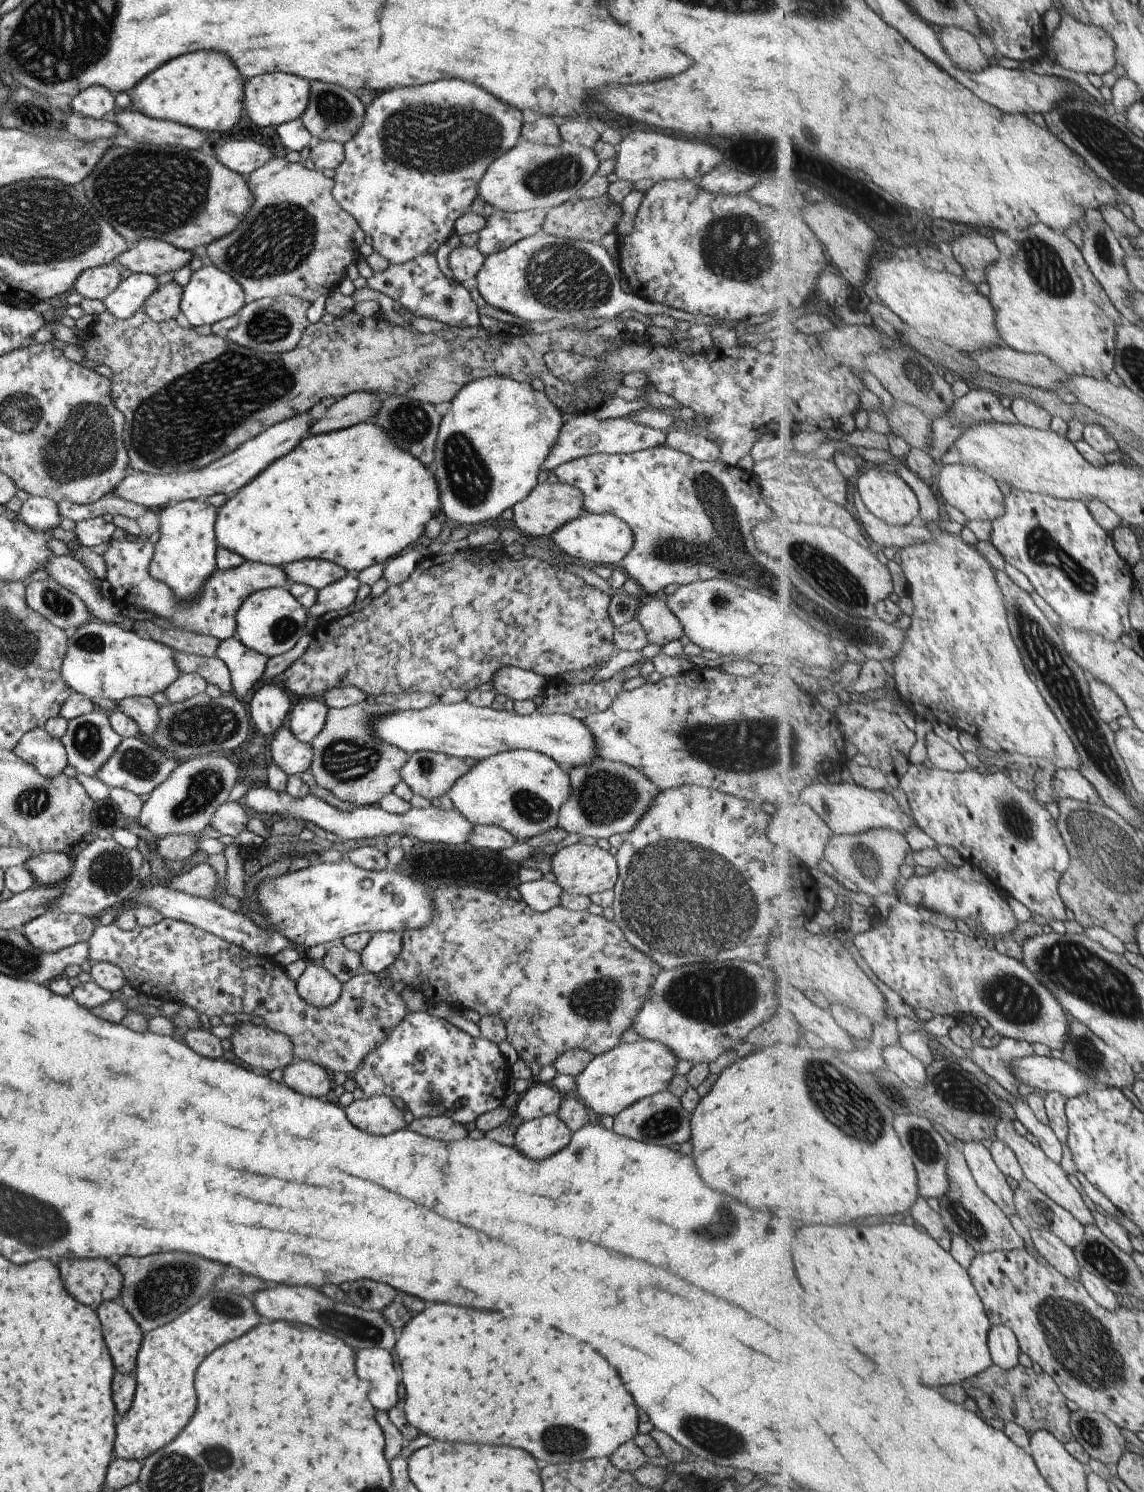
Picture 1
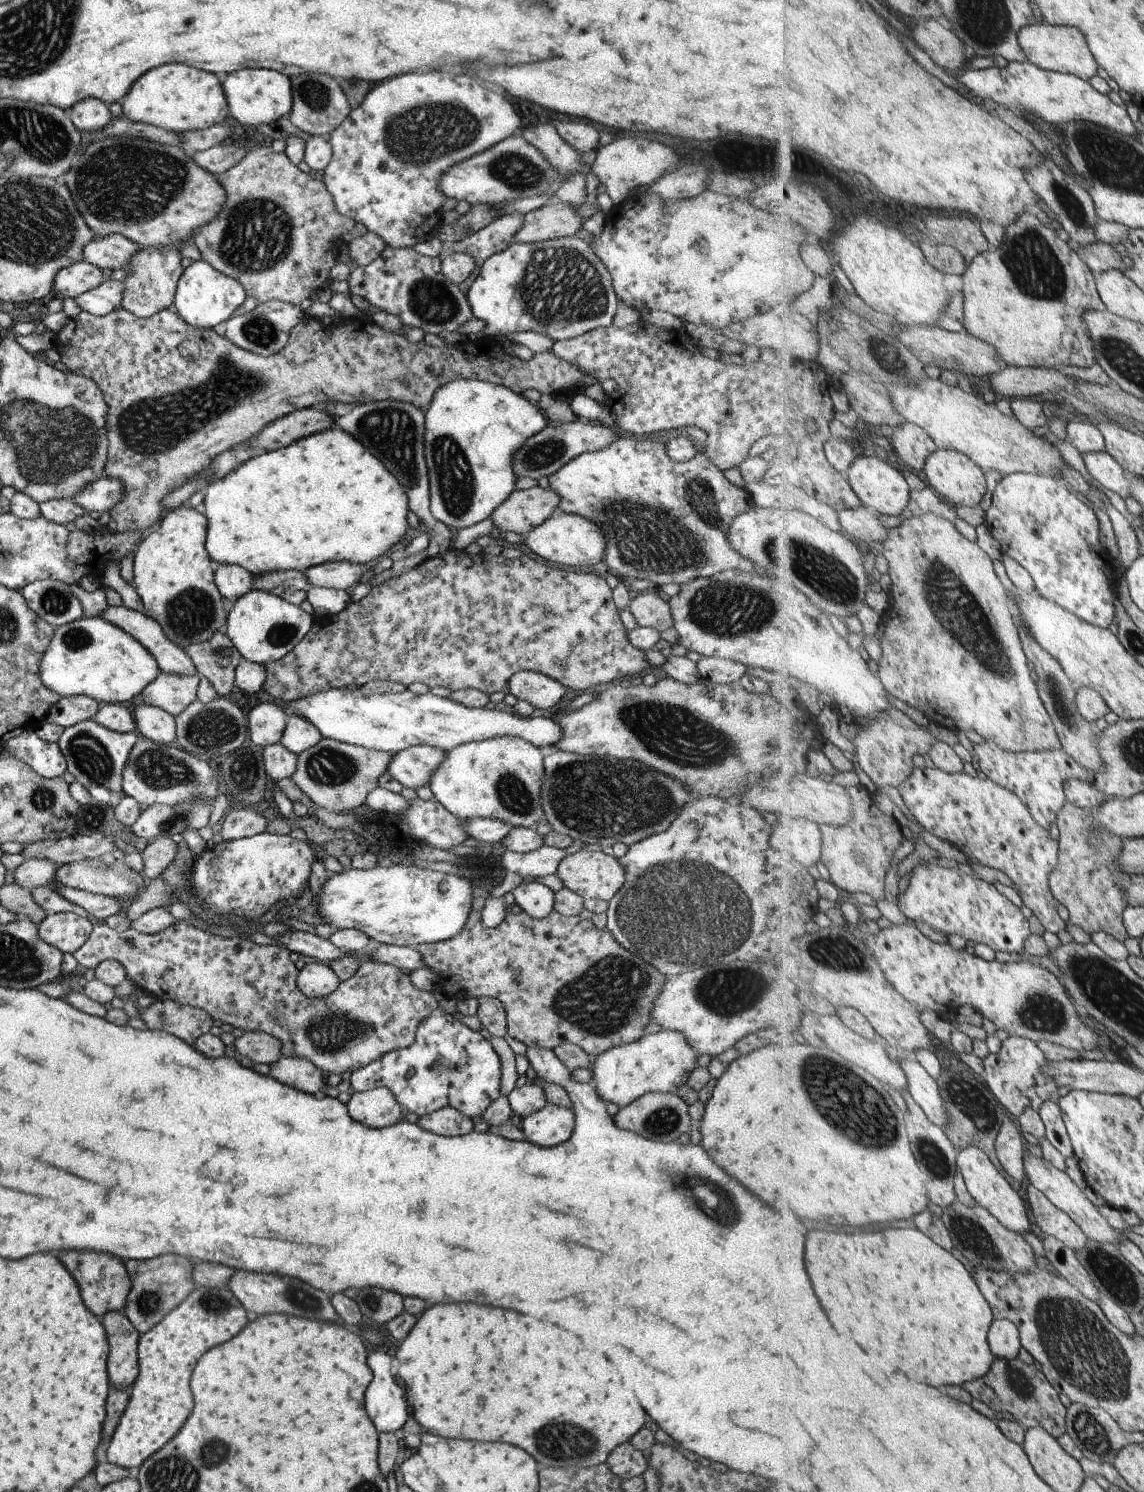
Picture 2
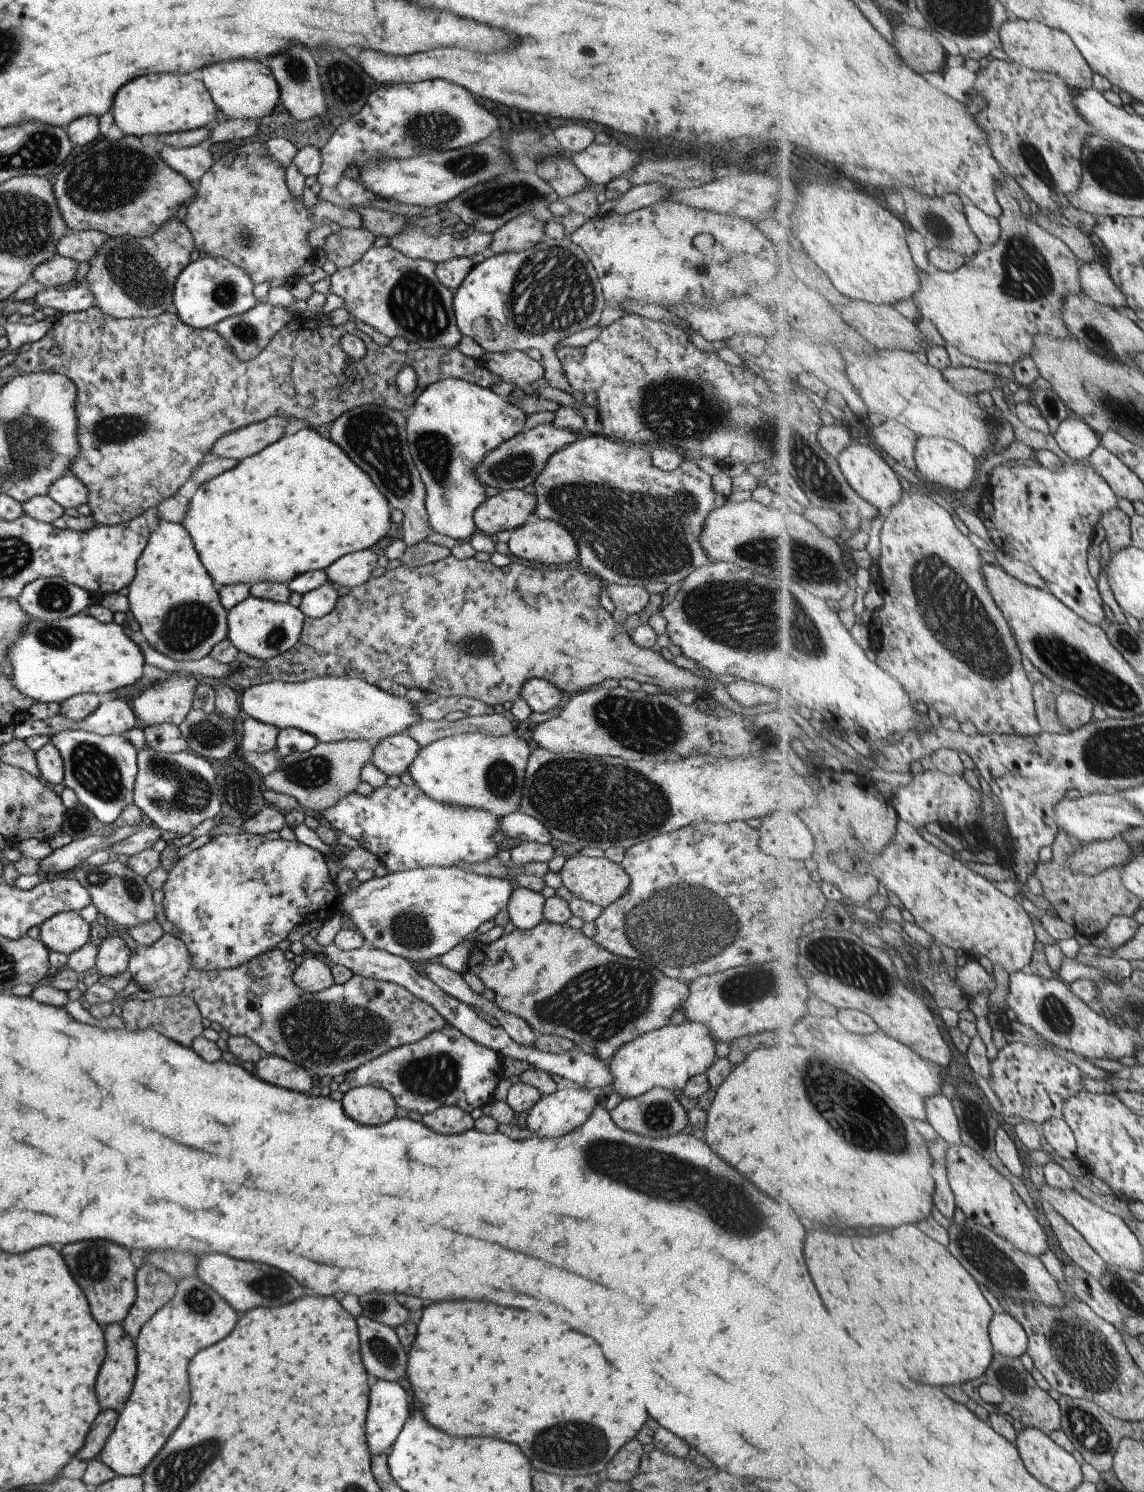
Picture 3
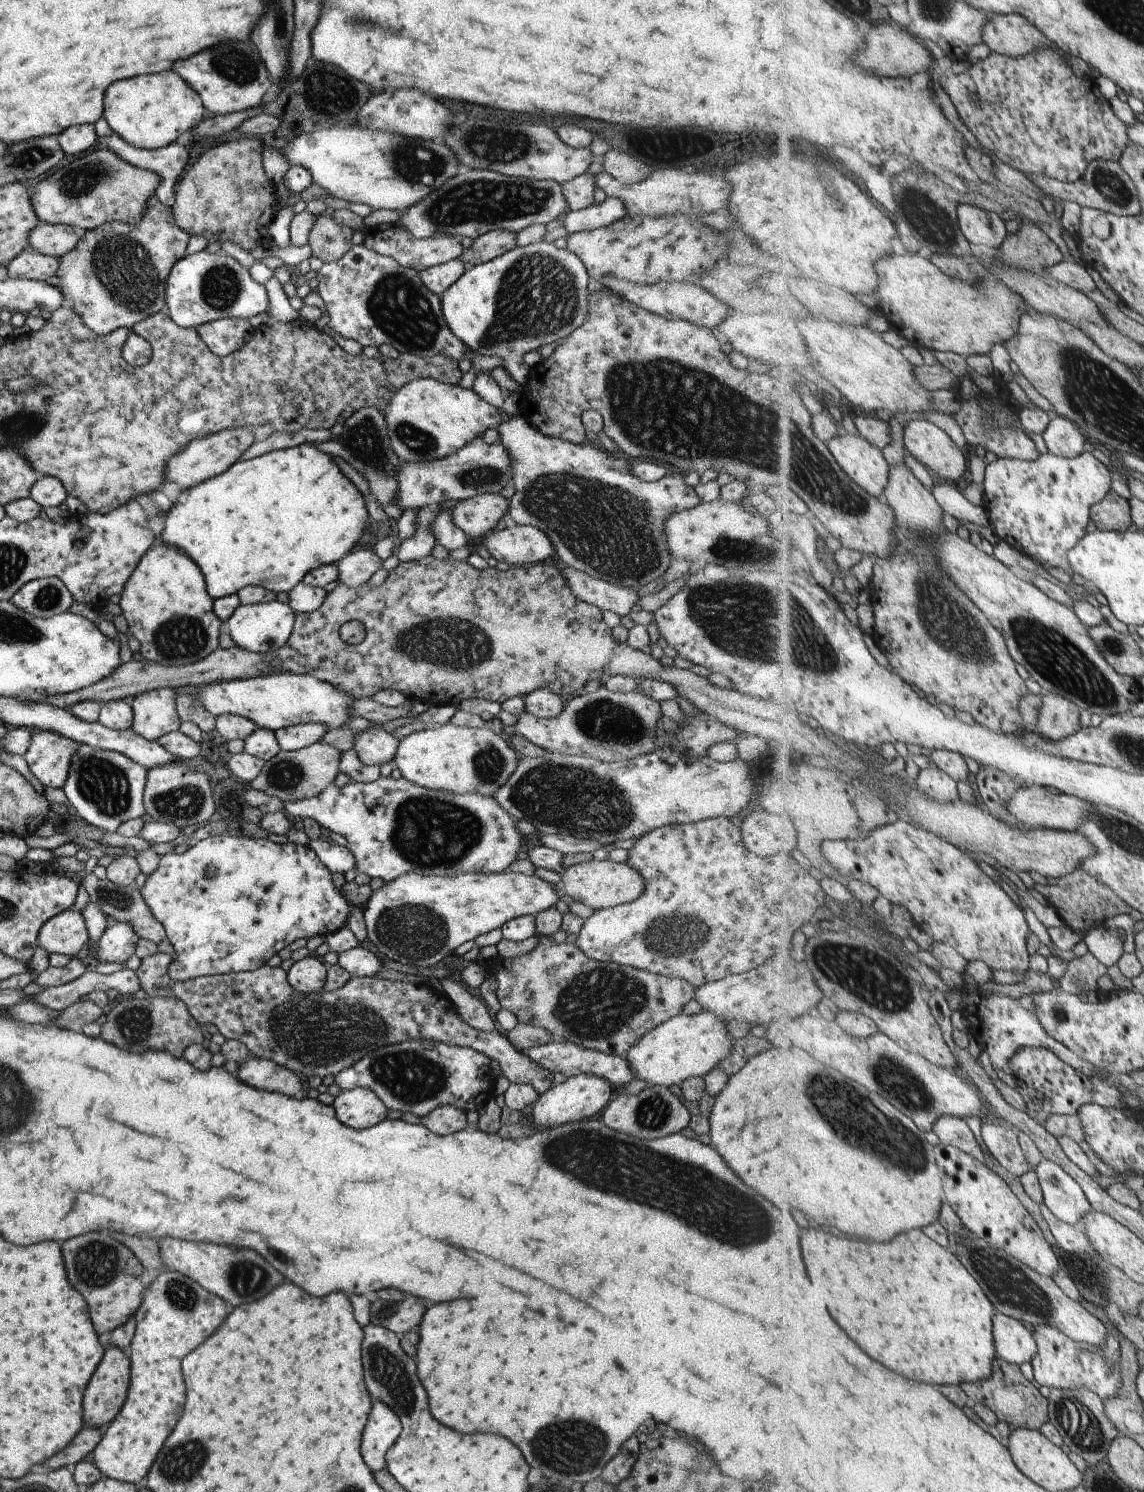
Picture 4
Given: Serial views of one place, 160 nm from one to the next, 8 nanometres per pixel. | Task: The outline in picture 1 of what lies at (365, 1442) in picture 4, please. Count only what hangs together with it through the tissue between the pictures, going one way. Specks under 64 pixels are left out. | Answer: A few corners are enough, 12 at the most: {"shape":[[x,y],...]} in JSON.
{"shape":[[353,1350],[357,1378],[369,1402],[387,1413],[400,1401],[393,1353]]}

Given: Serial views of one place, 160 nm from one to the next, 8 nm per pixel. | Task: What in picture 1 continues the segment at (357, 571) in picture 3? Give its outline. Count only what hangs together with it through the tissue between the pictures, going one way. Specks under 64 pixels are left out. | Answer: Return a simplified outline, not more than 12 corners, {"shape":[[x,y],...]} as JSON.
{"shape":[[325,559],[283,565],[288,585],[316,591],[347,574]]}

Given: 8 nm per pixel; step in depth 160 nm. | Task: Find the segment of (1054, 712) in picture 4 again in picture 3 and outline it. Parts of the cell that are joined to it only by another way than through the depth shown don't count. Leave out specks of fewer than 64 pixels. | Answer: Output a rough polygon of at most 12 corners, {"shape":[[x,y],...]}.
{"shape":[[1060,691],[1058,715],[1076,731],[1093,718],[1094,704],[1071,691]]}

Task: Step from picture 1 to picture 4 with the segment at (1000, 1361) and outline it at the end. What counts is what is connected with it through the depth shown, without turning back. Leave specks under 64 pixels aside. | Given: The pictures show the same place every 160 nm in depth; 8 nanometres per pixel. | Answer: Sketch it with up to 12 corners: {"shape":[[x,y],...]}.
{"shape":[[994,1316],[997,1356],[1018,1365],[1038,1351],[1034,1334]]}

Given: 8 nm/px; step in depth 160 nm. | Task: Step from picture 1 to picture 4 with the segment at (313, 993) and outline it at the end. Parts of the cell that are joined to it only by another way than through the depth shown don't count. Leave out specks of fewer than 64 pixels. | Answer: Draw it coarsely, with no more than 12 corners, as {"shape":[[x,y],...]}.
{"shape":[[313,953],[294,962],[287,982],[300,993],[323,990],[327,965]]}

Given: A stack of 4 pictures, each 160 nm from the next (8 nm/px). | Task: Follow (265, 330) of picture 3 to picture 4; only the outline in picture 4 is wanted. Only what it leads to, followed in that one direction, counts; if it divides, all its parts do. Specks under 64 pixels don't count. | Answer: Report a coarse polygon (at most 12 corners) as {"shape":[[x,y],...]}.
{"shape":[[245,319],[196,326],[218,357],[238,351],[252,335]]}

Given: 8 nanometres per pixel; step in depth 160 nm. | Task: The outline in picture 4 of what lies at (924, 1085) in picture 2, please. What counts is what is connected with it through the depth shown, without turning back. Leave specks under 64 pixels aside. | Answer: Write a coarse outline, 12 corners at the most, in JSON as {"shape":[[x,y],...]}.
{"shape":[[939,1117],[940,1144],[960,1148],[986,1164],[973,1130],[961,1117]]}

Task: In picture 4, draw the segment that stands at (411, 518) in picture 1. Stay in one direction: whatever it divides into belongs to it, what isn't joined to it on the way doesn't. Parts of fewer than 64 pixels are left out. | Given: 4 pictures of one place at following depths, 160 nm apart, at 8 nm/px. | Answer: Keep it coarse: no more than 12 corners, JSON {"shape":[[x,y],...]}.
{"shape":[[313,443],[183,489],[161,531],[215,600],[289,592],[366,532]]}

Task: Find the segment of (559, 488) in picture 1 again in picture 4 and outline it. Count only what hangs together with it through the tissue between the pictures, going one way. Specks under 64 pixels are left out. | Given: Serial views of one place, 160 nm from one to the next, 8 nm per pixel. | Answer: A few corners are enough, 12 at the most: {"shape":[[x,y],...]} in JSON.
{"shape":[[485,493],[453,503],[454,525],[481,538],[508,514],[508,500]]}

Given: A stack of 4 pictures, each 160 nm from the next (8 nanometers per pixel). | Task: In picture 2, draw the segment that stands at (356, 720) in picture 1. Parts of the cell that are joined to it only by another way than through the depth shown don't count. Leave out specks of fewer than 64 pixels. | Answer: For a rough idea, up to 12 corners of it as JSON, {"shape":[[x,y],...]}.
{"shape":[[321,737],[289,777],[335,813],[364,803],[392,755]]}

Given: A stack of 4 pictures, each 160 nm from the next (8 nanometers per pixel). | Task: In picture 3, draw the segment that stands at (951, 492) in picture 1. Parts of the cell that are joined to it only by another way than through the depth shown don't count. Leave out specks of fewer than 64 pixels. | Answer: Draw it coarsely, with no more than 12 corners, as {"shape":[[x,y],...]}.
{"shape":[[919,437],[924,480],[957,494],[976,482],[979,460],[945,437]]}

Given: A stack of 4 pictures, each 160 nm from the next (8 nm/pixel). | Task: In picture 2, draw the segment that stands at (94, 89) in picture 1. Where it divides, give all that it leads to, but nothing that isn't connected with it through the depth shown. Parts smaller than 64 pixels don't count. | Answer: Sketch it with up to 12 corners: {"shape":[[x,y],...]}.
{"shape":[[85,98],[69,116],[81,132],[99,130],[112,118],[108,105]]}

